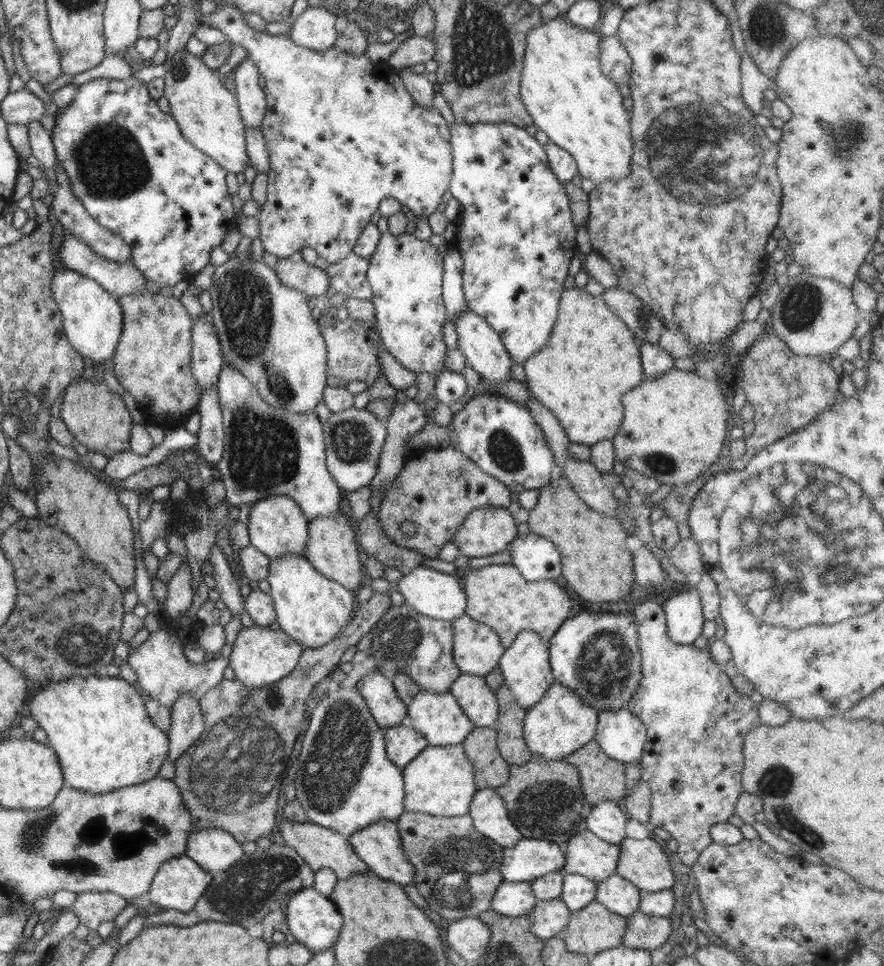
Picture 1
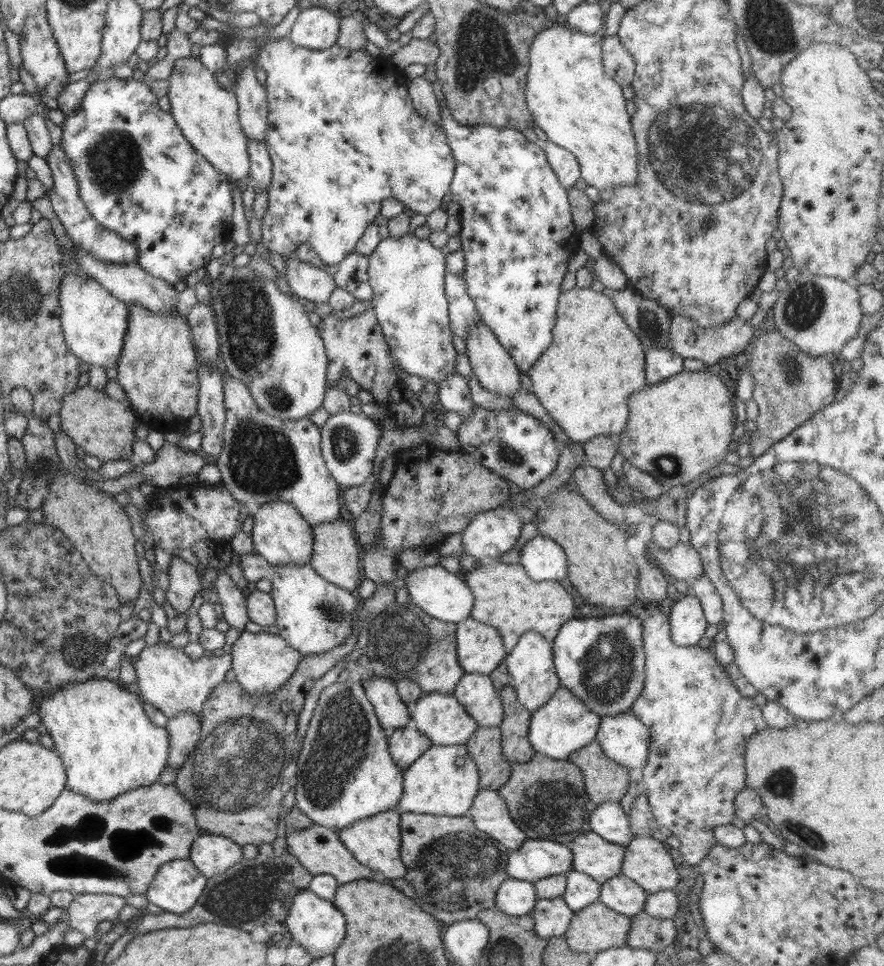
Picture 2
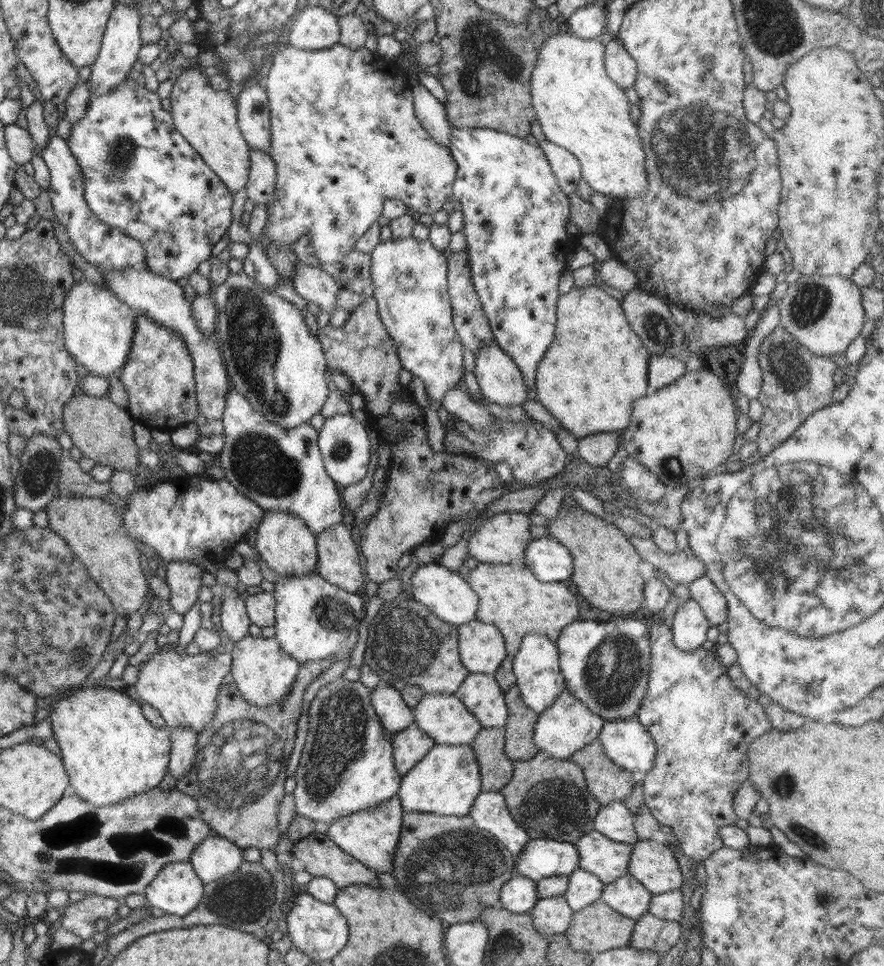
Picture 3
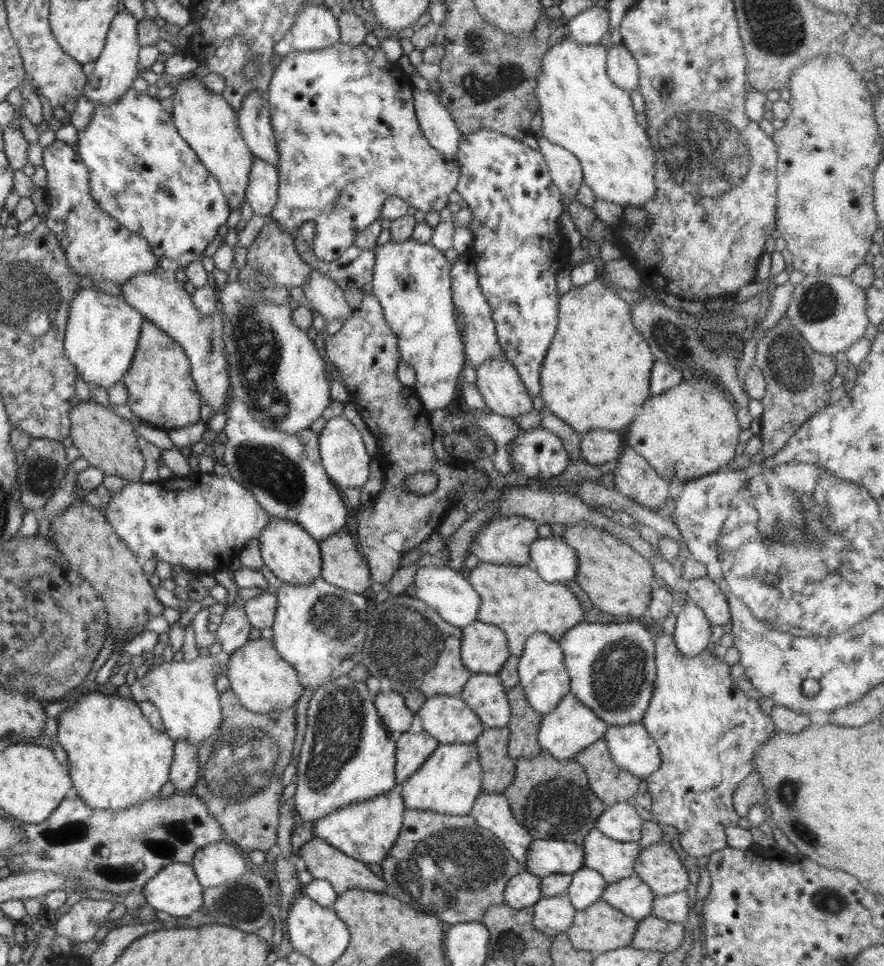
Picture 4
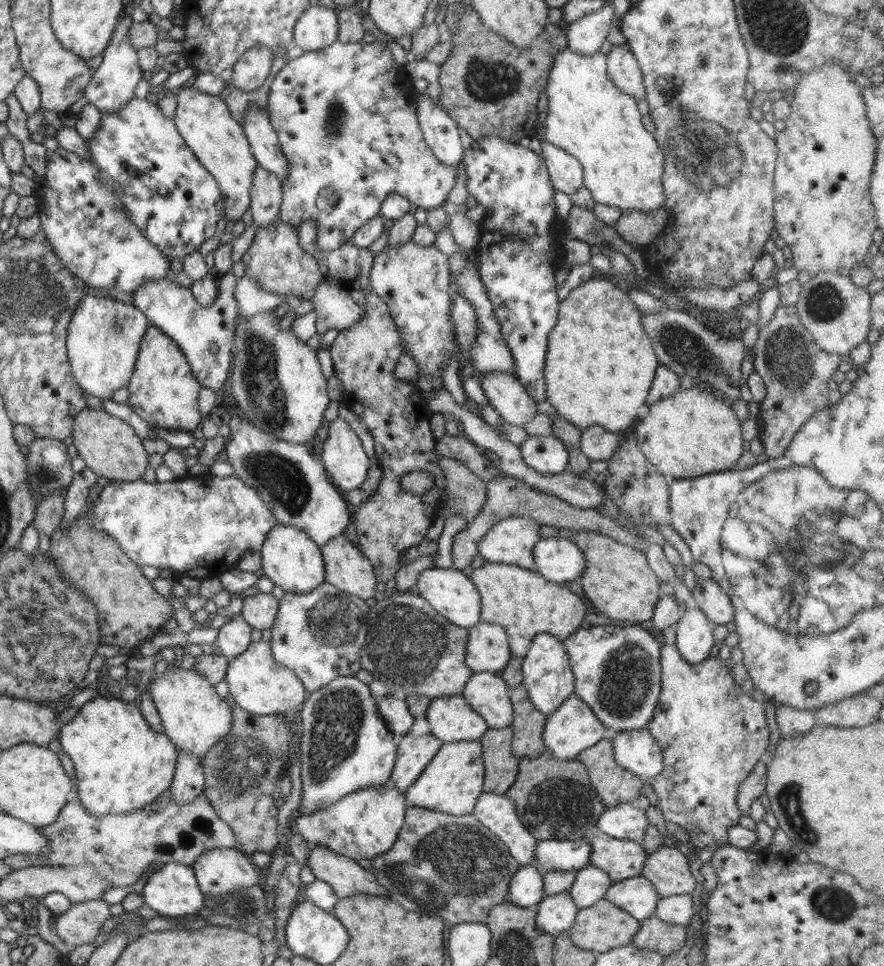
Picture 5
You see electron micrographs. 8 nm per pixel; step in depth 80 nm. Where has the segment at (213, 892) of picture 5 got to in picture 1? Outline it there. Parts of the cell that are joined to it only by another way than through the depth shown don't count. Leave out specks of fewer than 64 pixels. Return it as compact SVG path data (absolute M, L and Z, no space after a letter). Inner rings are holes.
M197 828L187 838L185 855L209 873L224 872L245 855L242 845L221 828Z

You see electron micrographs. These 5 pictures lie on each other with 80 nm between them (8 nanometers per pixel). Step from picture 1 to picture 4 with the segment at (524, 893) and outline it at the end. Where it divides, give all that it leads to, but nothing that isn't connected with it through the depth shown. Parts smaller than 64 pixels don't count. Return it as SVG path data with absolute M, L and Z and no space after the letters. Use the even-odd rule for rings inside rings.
M528 870L515 874L503 890L503 902L516 910L532 908L543 897L541 879Z

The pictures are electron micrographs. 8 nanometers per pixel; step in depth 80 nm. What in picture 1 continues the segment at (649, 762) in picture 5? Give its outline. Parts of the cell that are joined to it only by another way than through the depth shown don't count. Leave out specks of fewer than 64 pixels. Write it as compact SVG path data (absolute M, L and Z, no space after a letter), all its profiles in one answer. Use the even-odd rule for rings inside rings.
M627 708L604 709L597 712L598 724L594 735L600 748L623 764L641 759L646 726Z

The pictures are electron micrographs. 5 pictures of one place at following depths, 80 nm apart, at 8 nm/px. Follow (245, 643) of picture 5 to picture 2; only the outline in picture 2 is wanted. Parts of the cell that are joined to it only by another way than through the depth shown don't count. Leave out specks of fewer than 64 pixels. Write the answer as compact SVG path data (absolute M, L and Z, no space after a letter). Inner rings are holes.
M225 570L220 571L216 578L216 594L222 605L223 618L229 628L236 629L240 634L246 631L246 624L250 621L247 612L246 594L239 590L230 575Z

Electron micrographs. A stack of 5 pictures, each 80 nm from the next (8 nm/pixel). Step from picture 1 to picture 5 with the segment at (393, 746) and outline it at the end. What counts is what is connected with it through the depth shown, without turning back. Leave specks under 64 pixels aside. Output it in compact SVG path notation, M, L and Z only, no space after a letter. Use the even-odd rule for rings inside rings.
M408 733L398 737L397 755L390 782L404 794L420 776L424 767L434 758L443 743L432 733L424 734L424 736L413 736Z

